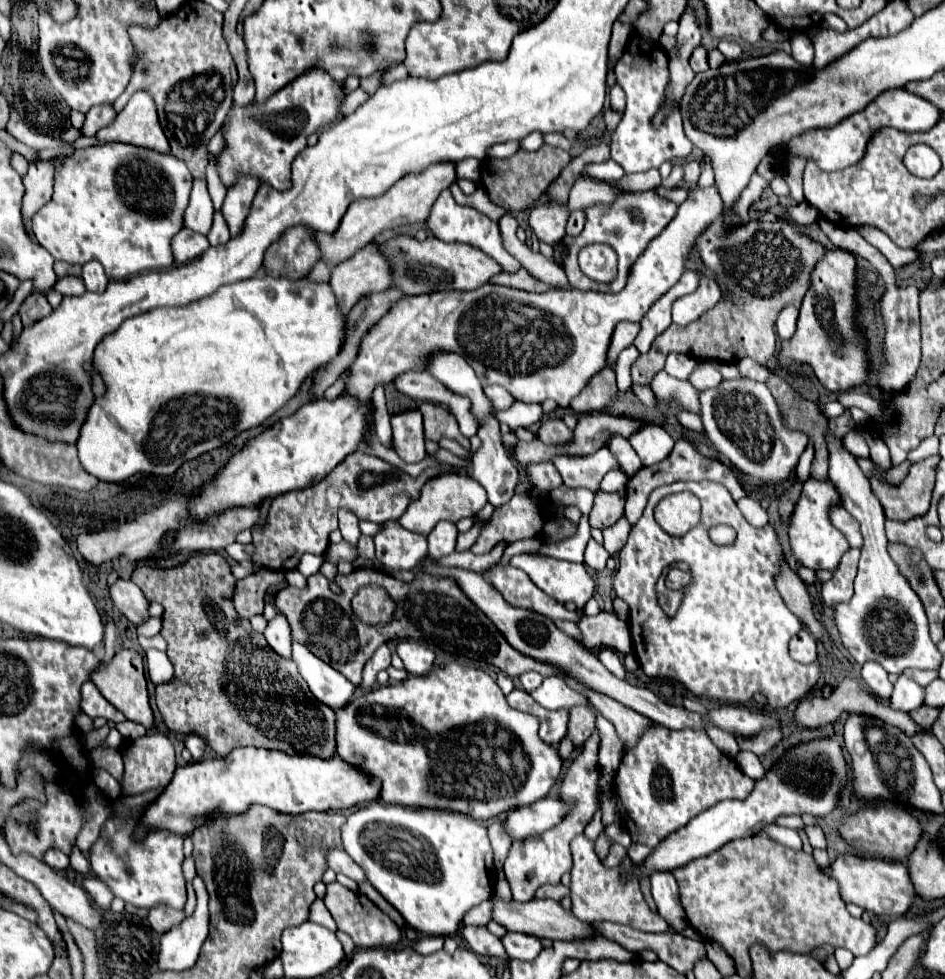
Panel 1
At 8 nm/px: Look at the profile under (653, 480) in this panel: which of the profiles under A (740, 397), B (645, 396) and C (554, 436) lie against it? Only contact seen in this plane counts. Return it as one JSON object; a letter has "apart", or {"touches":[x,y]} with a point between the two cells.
{"A":{"touches":[728,463]},"B":"apart","C":"apart"}

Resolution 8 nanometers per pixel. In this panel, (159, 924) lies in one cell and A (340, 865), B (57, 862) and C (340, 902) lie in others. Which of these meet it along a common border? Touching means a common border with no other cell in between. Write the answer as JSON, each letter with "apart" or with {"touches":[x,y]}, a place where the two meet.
{"A":"apart","B":"apart","C":"apart"}

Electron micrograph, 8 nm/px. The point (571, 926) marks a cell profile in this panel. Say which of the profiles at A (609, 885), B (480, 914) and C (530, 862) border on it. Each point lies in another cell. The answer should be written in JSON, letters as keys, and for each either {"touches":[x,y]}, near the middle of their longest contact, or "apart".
{"A":{"touches":[578,918]},"B":{"touches":[493,908]},"C":{"touches":[522,901]}}

